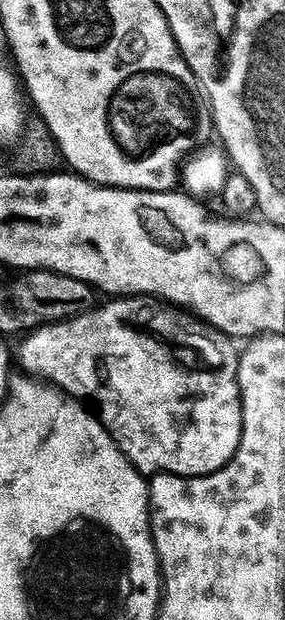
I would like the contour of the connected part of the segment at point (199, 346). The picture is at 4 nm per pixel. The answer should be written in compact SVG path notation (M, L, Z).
M115 296L107 300L104 306L102 303L96 305L95 309L86 310L85 313L72 318L63 318L59 322L37 326L23 340L24 342L19 346L22 373L36 380L46 380L50 385L62 390L64 394L90 403L100 424L107 429L117 448L121 448L123 455L137 467L140 474L144 476L179 474L183 478L196 478L202 474L217 472L217 468L225 465L233 456L233 452L237 452L237 444L243 435L243 399L239 396L237 380L241 350L231 335L222 334L220 330L215 330L205 322L193 320L192 315L162 301L148 300L142 296Z

